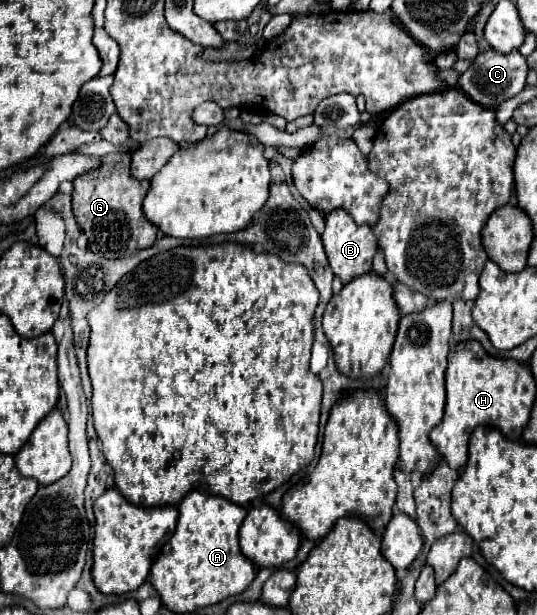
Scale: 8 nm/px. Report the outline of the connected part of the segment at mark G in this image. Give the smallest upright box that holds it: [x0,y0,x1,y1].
[72,154,158,258]

